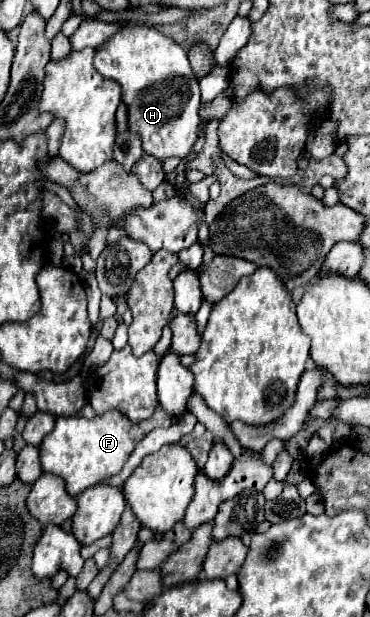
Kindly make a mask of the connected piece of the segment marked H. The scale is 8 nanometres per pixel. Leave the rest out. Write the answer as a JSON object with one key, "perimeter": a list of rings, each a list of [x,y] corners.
{"perimeter":[[[122,27],[96,49],[94,67],[102,77],[112,79],[122,87],[122,101],[128,105],[128,131],[136,133],[142,139],[142,149],[146,155],[154,155],[164,161],[168,157],[184,159],[190,153],[194,141],[198,139],[198,109],[202,101],[198,77],[194,75],[188,57],[178,43],[164,37],[154,27]]]}

